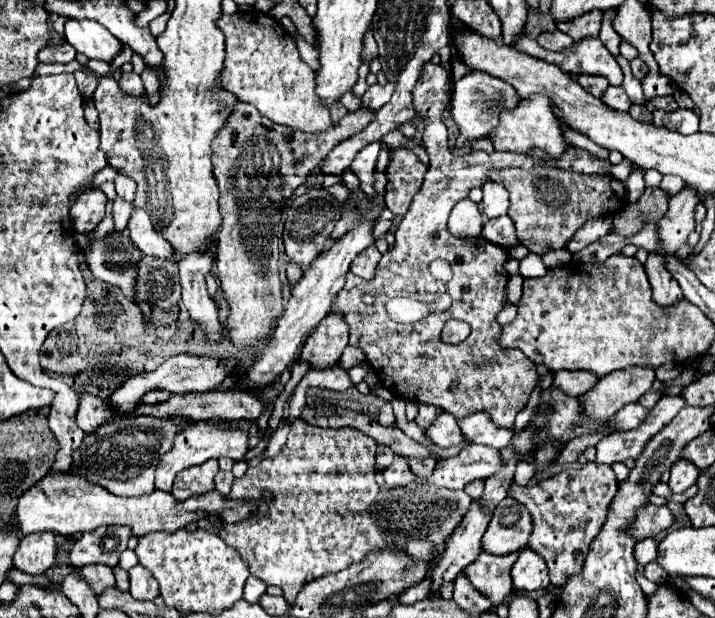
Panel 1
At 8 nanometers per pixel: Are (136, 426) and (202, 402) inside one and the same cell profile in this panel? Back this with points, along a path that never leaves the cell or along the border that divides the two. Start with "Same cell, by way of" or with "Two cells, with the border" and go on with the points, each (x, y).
Two cells, with the border (141, 416), (142, 414), (151, 414), (160, 418), (162, 416), (186, 416), (186, 418), (192, 419), (196, 422)

